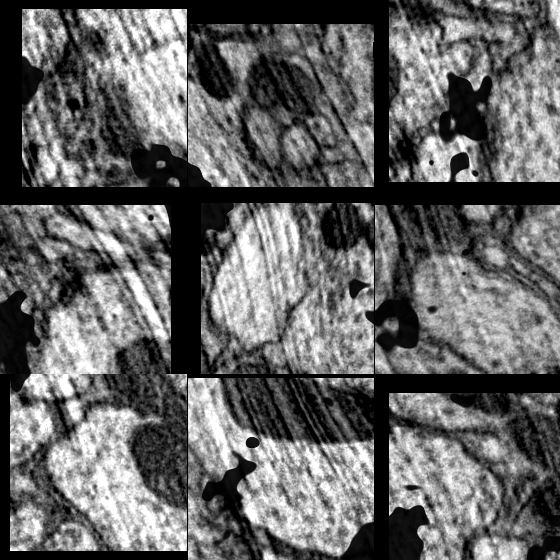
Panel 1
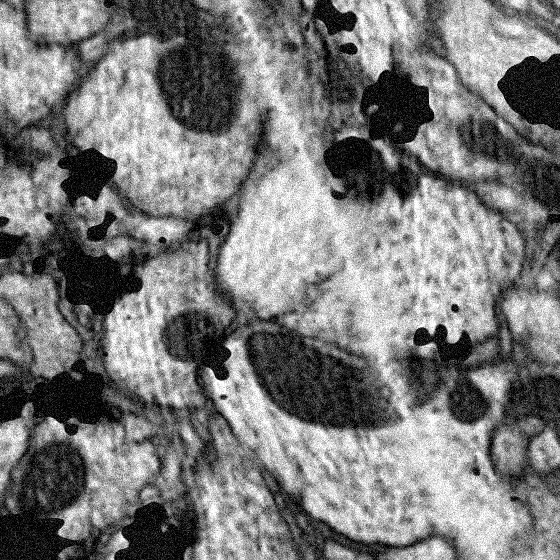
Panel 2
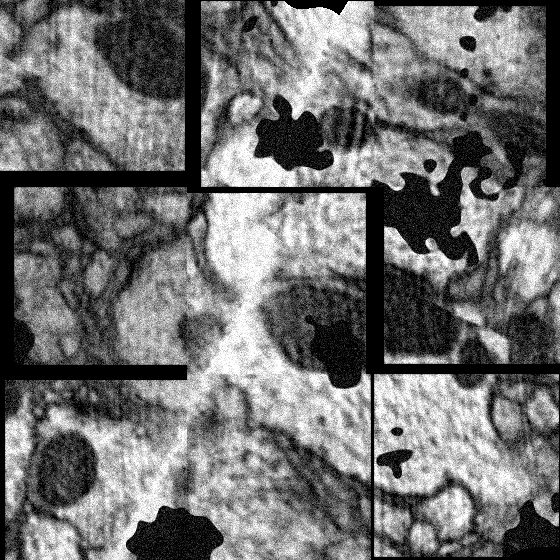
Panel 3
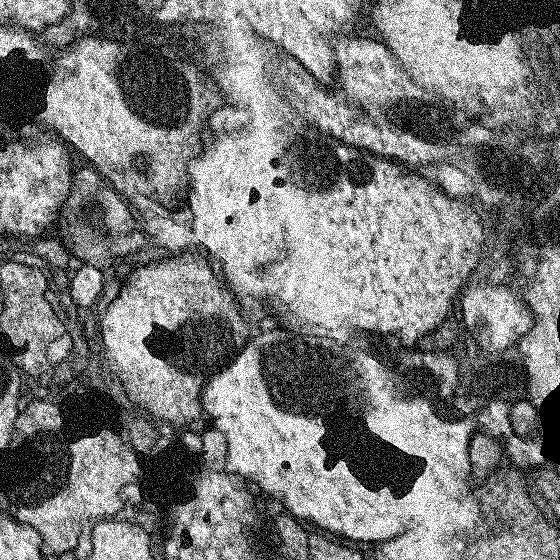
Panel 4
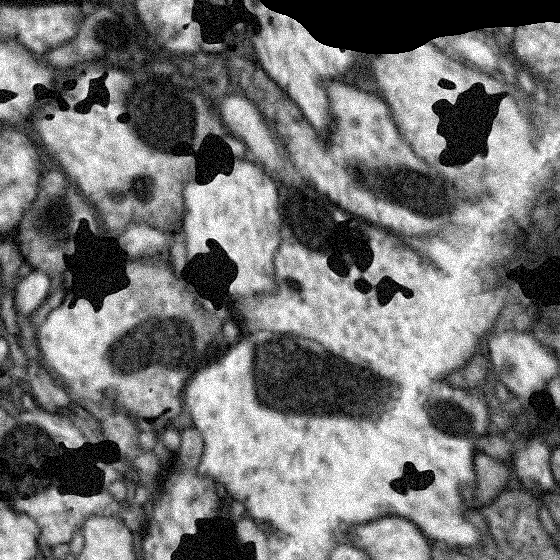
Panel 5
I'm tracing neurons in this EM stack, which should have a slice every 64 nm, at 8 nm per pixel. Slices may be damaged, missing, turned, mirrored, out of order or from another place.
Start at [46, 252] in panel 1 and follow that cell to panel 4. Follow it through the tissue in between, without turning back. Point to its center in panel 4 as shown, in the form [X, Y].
[129, 243]

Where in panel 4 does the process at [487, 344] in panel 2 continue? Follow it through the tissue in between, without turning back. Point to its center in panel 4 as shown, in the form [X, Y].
[440, 340]

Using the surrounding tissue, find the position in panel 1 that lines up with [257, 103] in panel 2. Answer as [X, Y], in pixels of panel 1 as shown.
[26, 138]

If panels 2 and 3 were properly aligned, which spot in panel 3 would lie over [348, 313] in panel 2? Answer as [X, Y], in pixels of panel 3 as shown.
[308, 231]

